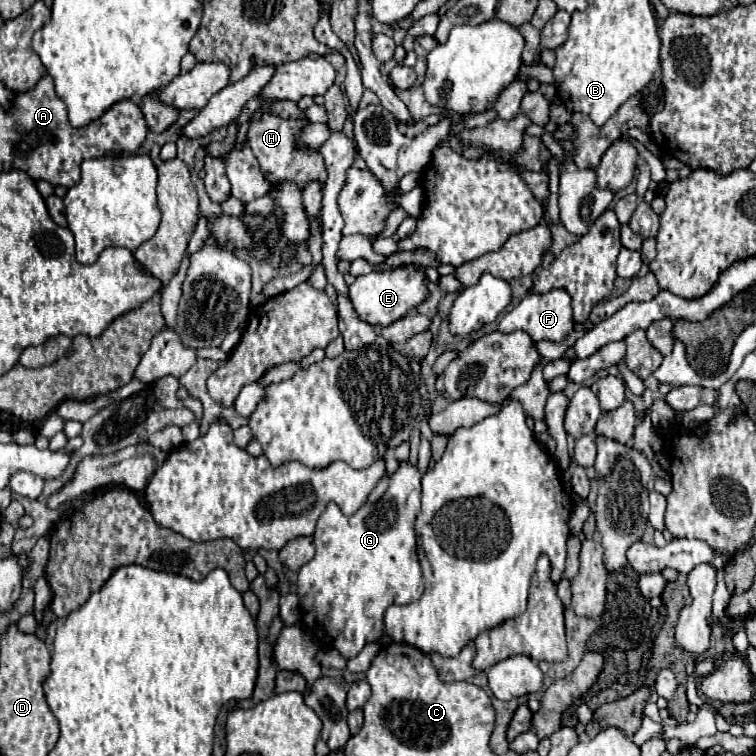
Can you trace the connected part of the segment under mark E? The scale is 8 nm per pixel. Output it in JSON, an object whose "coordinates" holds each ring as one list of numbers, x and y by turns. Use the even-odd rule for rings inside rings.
{"coordinates":[[399,266,393,270,381,270,381,272,357,276,355,282,349,286,349,300,351,300,359,320,363,320,371,326,387,326,387,324,403,318,417,304,421,304,427,296,429,296,429,292,425,288,423,270,413,268,413,266]]}

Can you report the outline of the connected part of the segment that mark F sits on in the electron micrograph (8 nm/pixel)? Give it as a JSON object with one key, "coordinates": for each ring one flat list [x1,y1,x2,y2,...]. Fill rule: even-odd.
{"coordinates":[[551,290,549,294,529,294,521,300,517,308,513,308,509,314,505,314,499,322,499,332,515,332,523,330,527,332,535,342,539,340,553,340,561,342,571,330,575,328,573,314,571,314,571,298,565,290]]}

